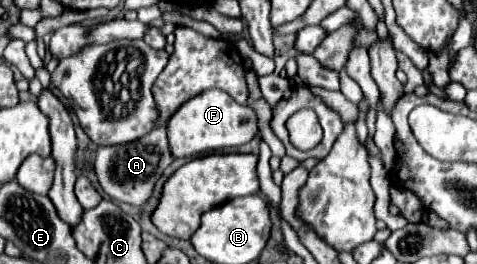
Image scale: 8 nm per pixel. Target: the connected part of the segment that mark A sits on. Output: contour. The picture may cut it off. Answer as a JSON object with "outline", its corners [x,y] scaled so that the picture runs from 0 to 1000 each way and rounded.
{"outline":[[[346,462],[333,470],[329,485],[321,485],[321,500],[312,500],[296,530],[254,545],[254,553],[216,553],[216,561],[203,568],[199,652],[208,667],[208,689],[212,689],[216,720],[237,758],[266,765],[266,773],[279,773],[279,780],[291,780],[291,773],[308,765],[308,750],[321,727],[325,689],[333,682],[342,644],[363,614],[363,591],[358,591],[354,553],[350,553],[346,477],[350,477]]]}

